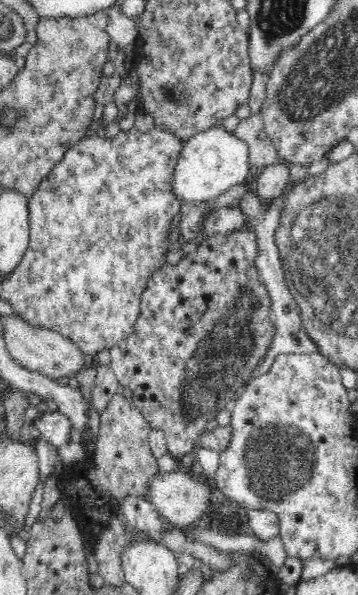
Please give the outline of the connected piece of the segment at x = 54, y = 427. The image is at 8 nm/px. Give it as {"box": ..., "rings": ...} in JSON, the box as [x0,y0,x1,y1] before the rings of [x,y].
{"box":[29,411,73,447],"rings":[[[45,411],[29,424],[33,434],[45,438],[51,446],[62,447],[70,441],[73,424],[61,411]]]}

